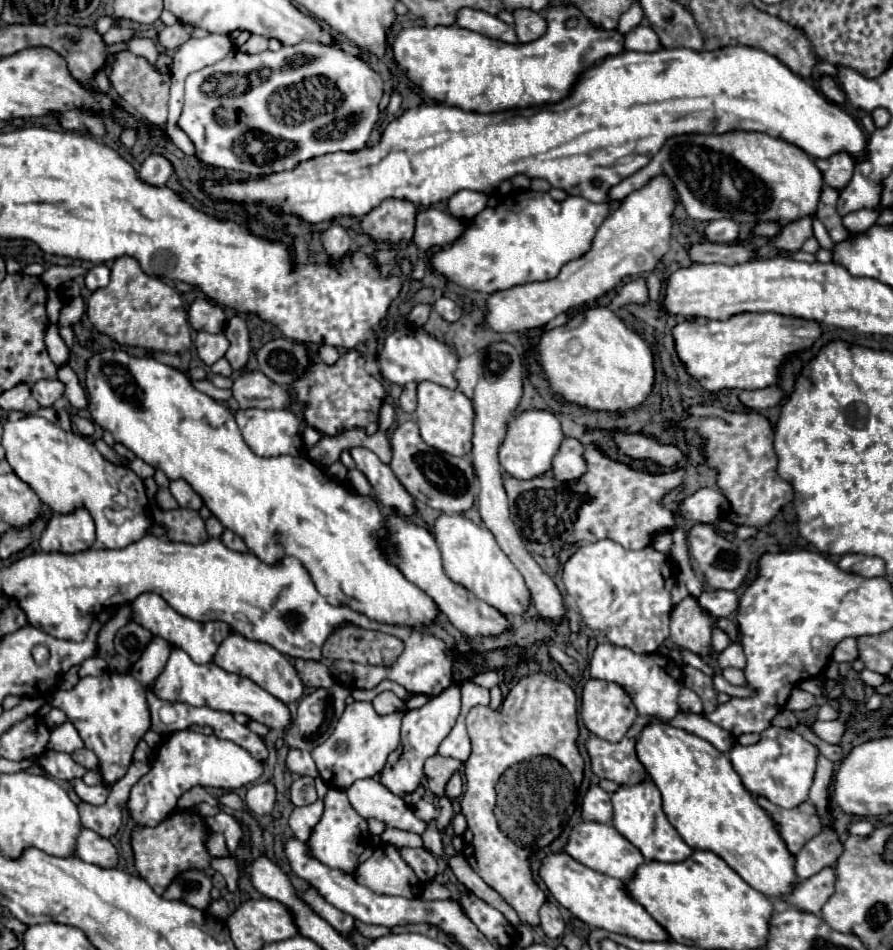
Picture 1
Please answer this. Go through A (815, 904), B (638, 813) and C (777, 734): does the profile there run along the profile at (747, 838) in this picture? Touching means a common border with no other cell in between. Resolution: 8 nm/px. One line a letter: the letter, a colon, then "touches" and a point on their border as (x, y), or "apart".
A: touches (790, 891)
B: touches (666, 815)
C: touches (739, 777)

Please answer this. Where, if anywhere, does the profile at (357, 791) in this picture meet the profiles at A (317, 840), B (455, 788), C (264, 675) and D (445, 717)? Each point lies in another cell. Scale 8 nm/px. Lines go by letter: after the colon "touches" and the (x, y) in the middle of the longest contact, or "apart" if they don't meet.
A: touches (352, 806)
B: apart
C: apart
D: touches (387, 788)

